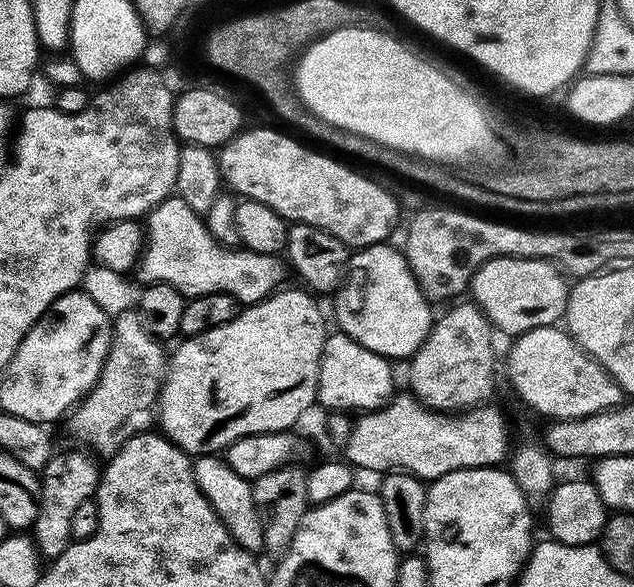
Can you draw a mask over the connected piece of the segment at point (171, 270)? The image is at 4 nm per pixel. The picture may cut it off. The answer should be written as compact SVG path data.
M172 195L161 202L145 219L144 249L136 266L136 278L145 285L153 283L171 284L186 298L193 296L207 296L209 293L225 292L233 296L243 305L263 302L272 294L277 283L277 262L274 255L261 254L241 247L230 249L223 247L209 233L202 216L191 209L184 198Z

